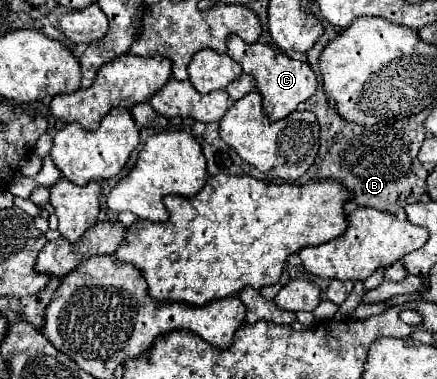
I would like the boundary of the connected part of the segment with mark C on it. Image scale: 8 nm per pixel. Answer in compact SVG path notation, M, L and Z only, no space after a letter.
M229 36L227 40L227 54L237 60L243 66L243 72L253 76L257 82L257 90L263 96L263 112L269 120L281 120L289 116L301 102L309 100L317 90L317 78L315 72L309 68L307 62L289 58L281 50L269 46L269 44L247 44L241 42L237 36Z

